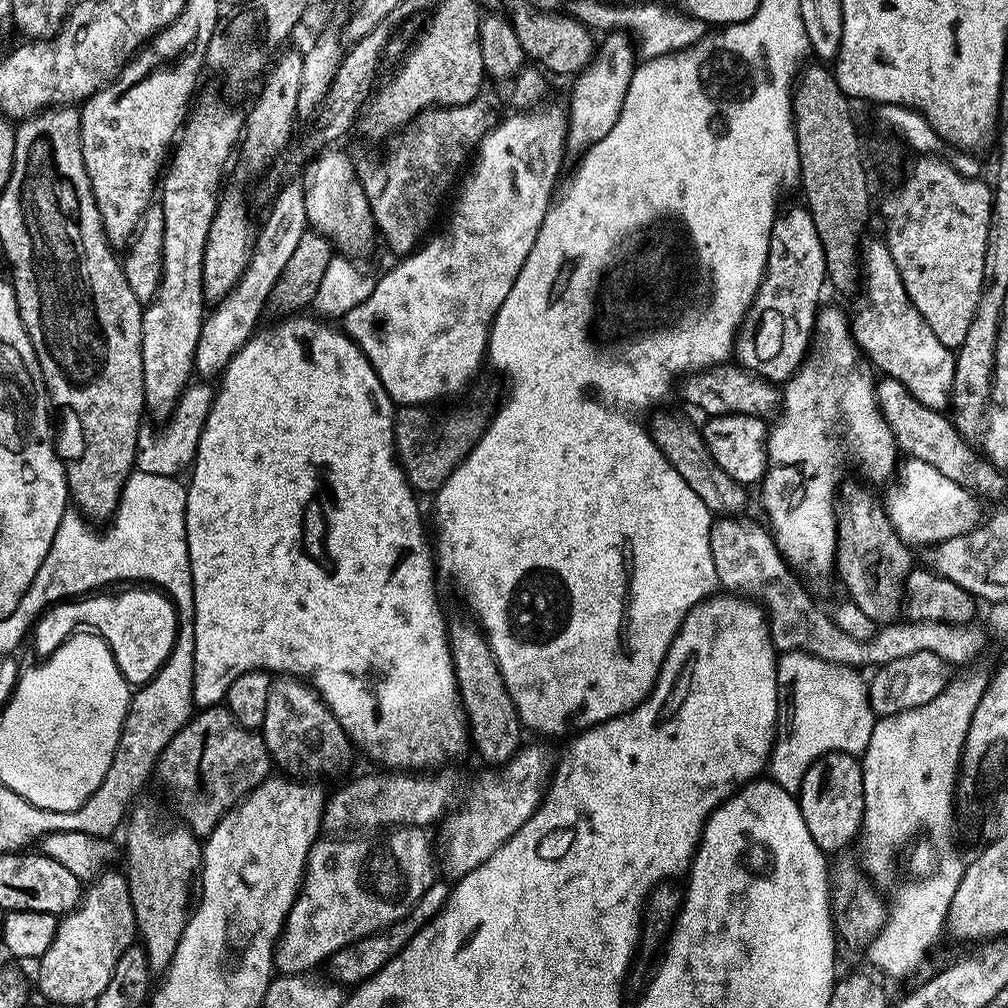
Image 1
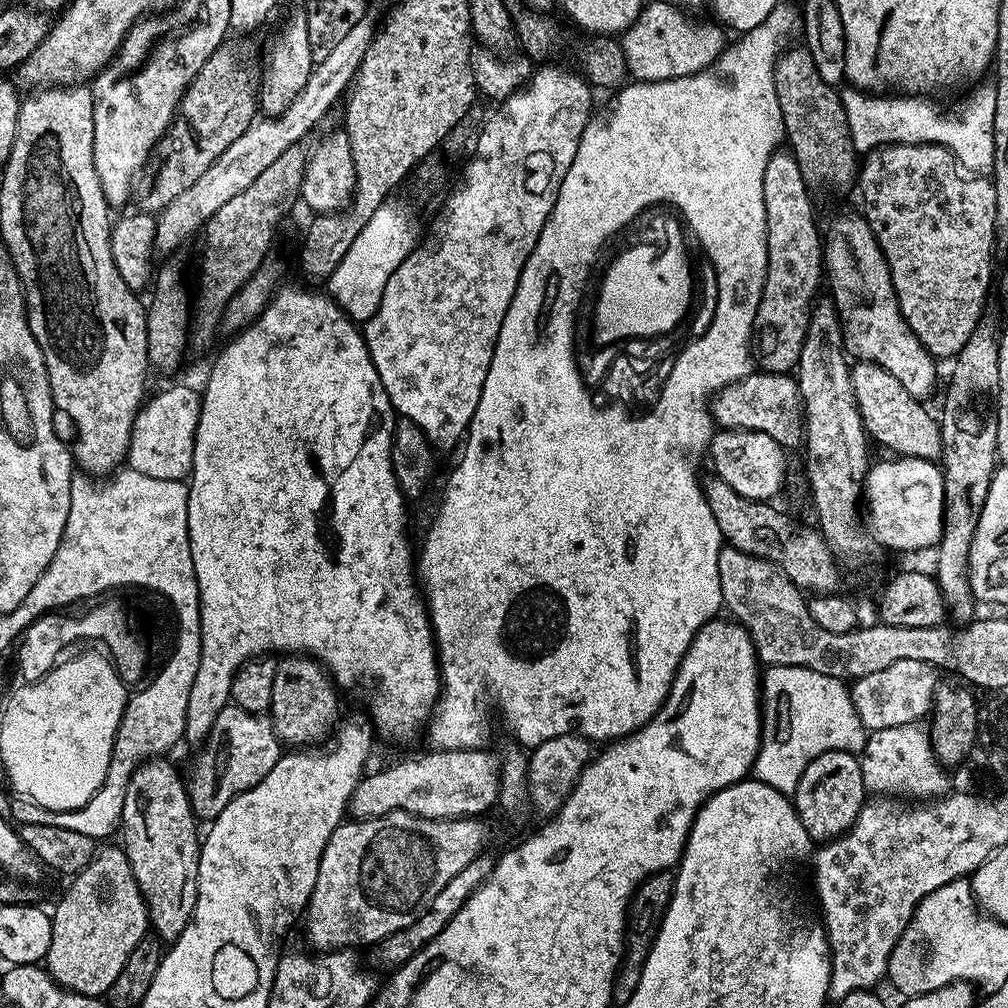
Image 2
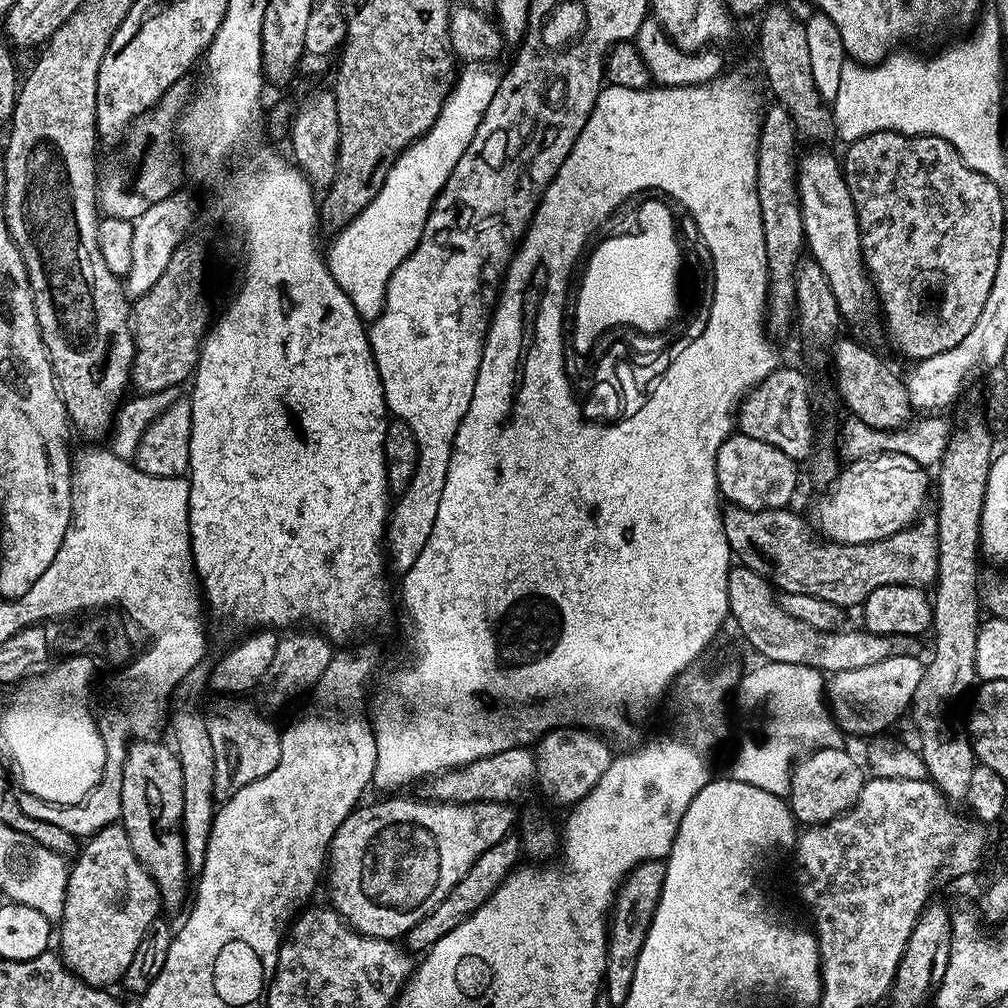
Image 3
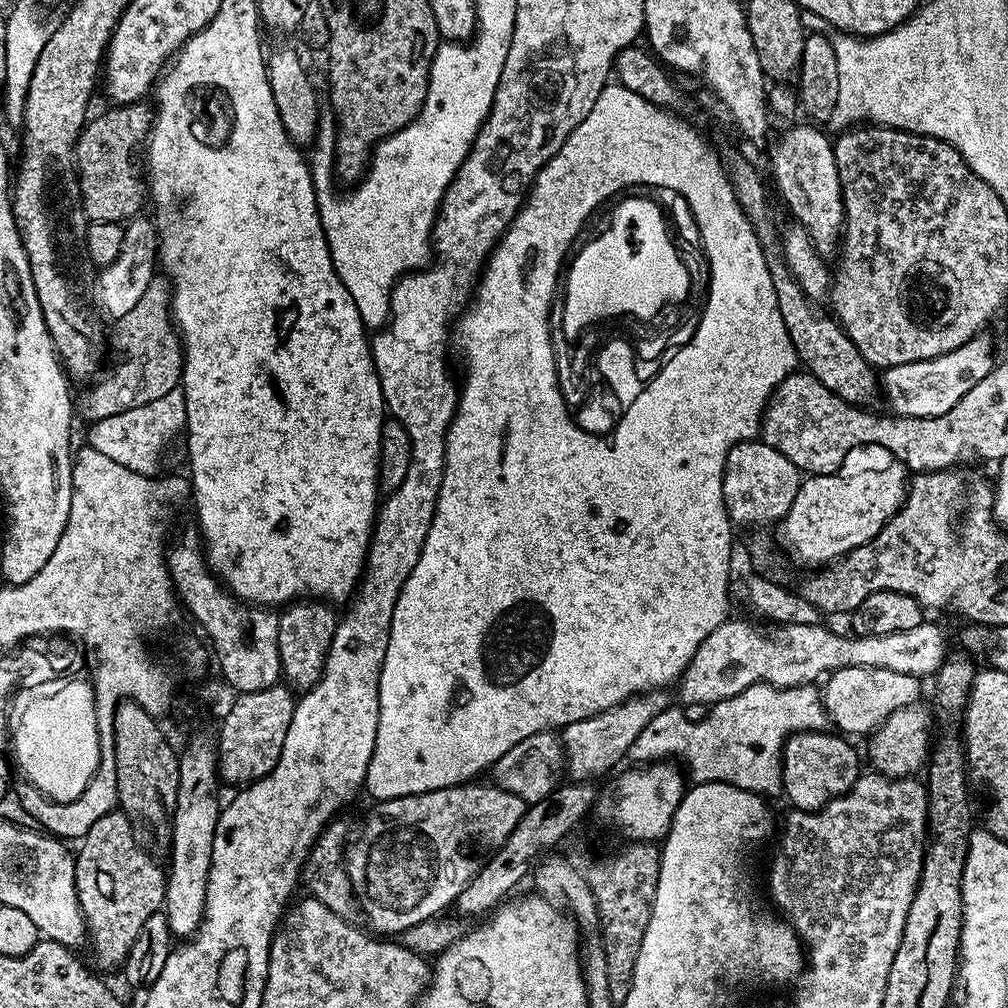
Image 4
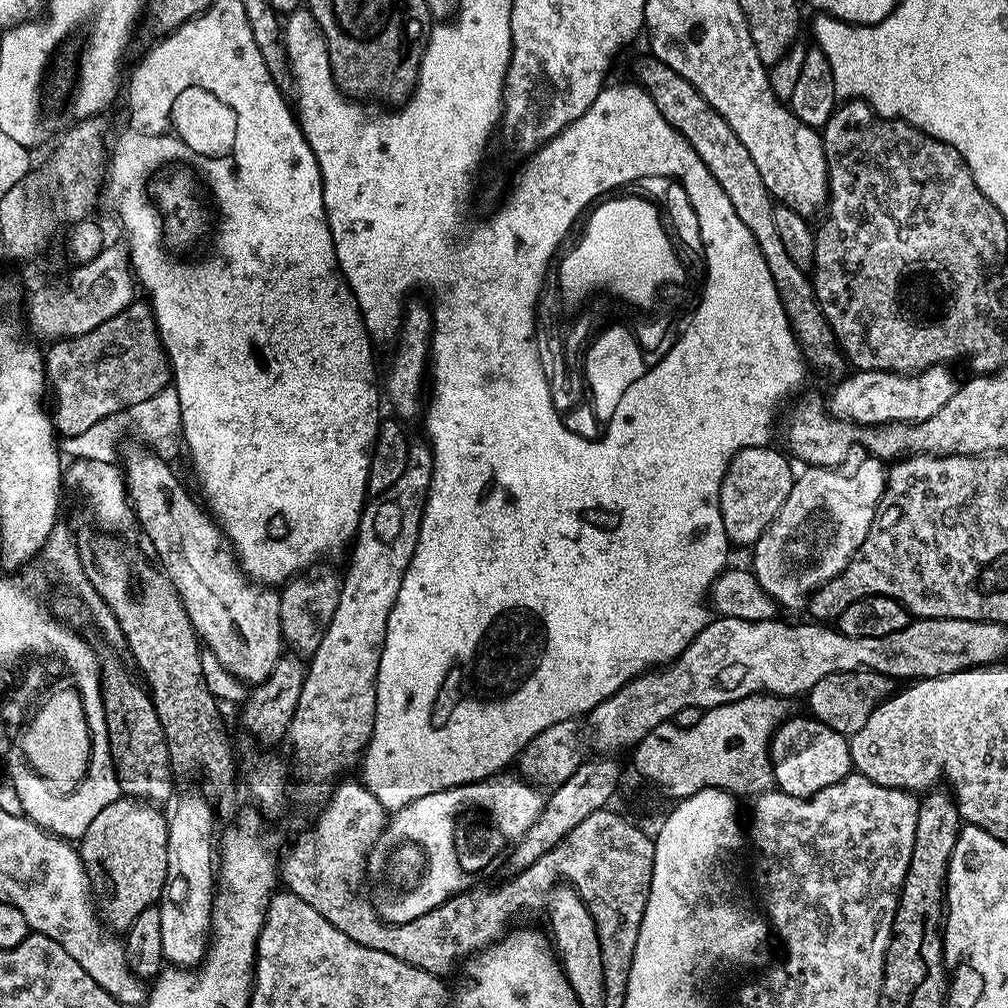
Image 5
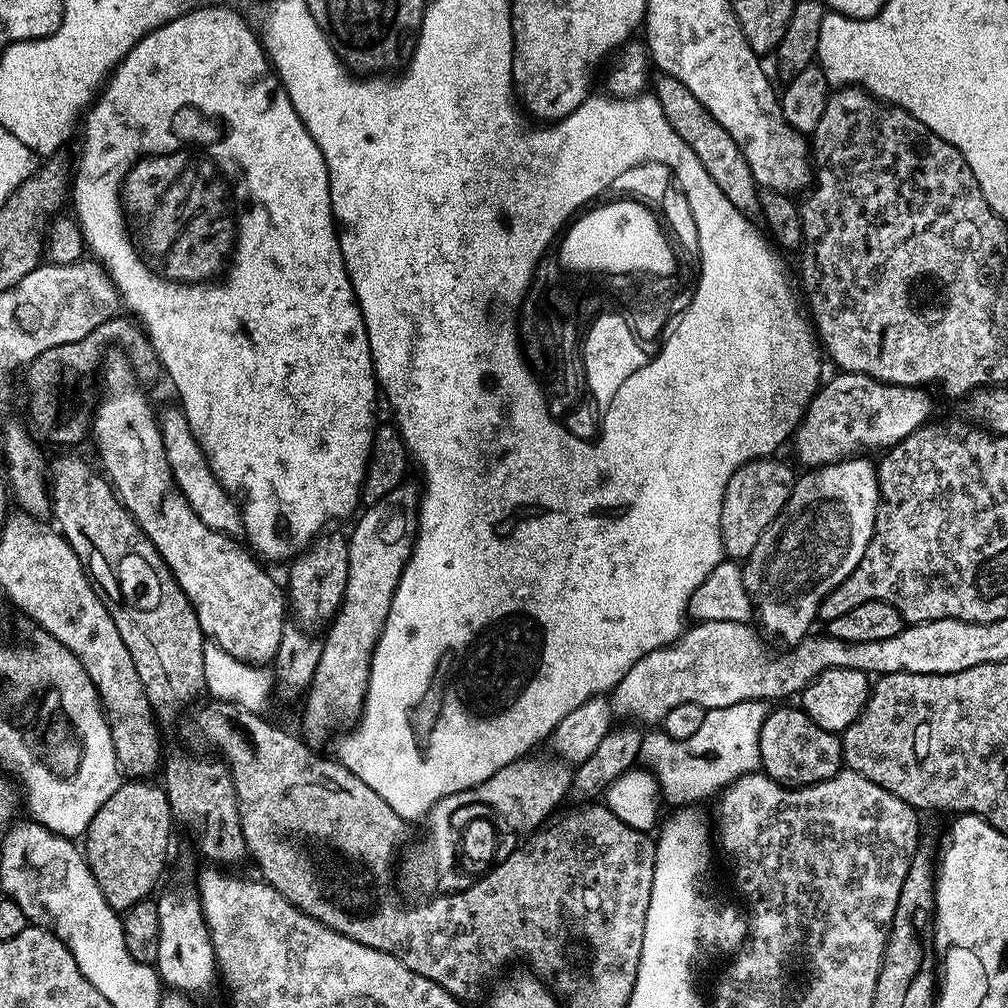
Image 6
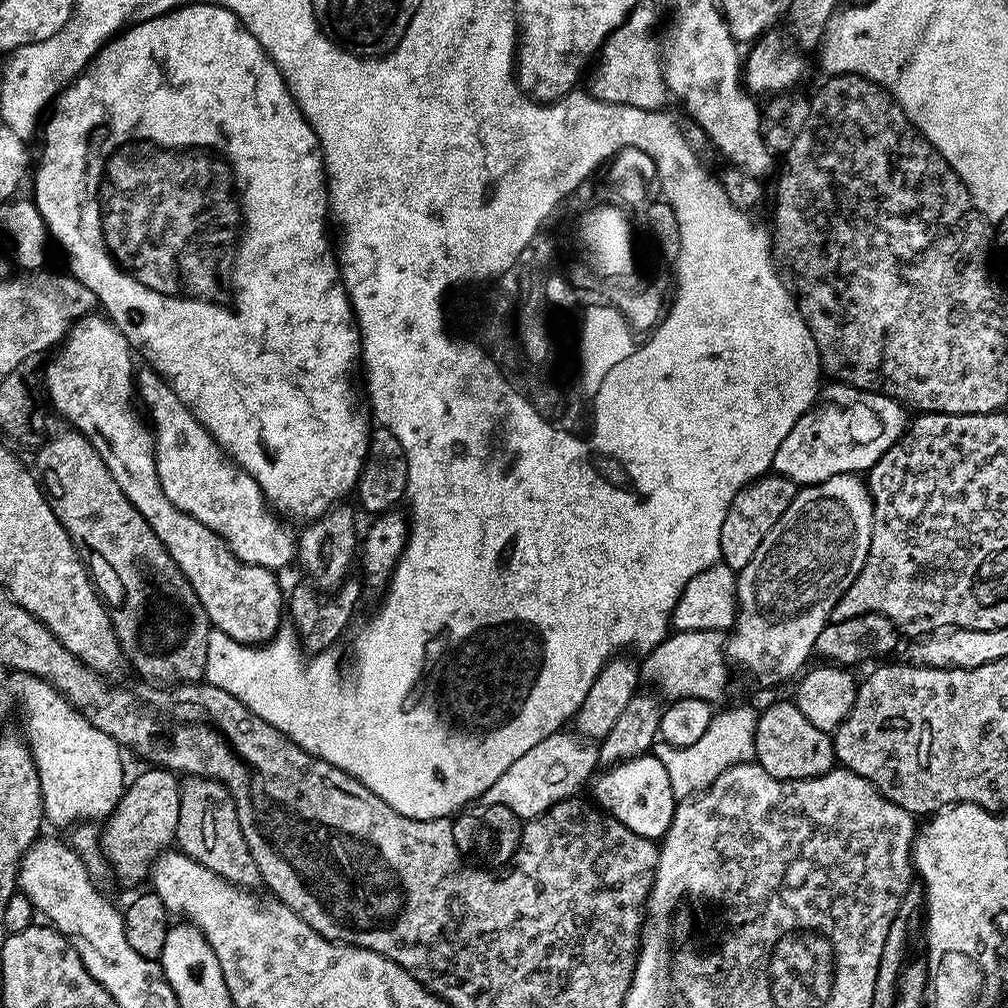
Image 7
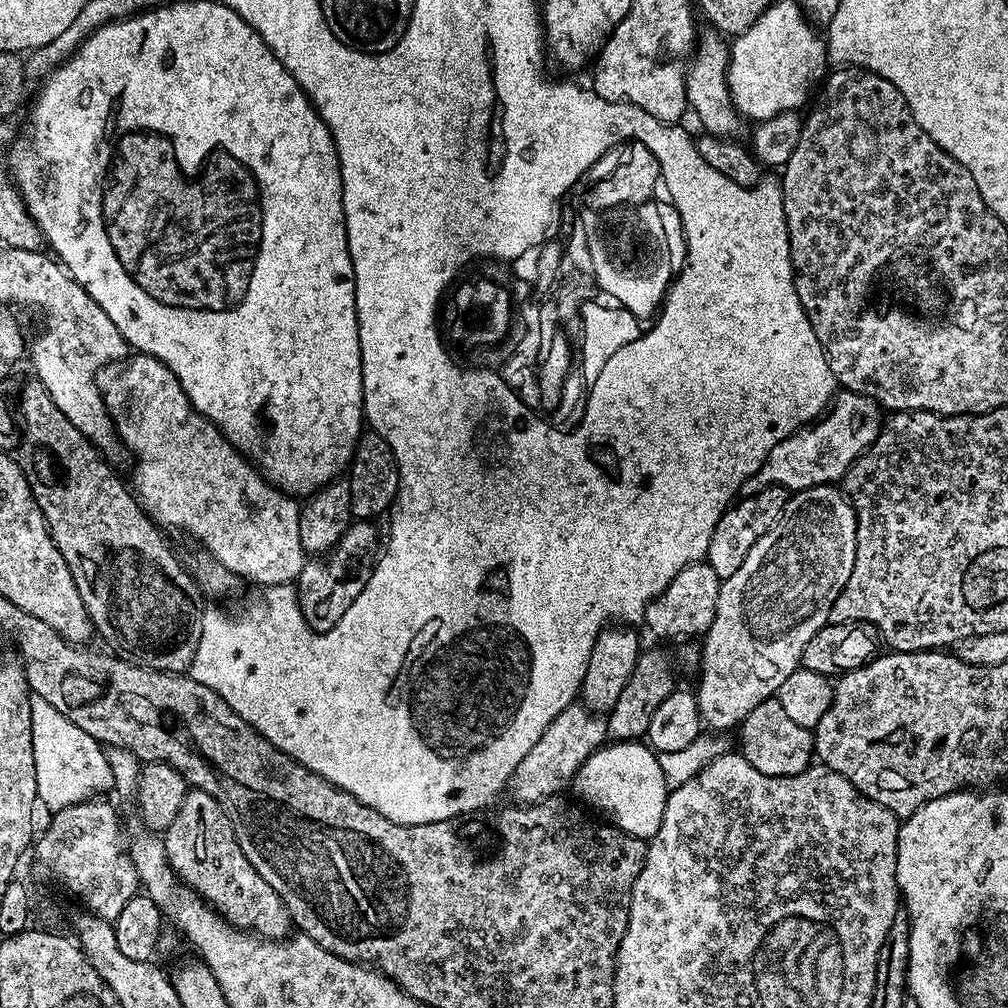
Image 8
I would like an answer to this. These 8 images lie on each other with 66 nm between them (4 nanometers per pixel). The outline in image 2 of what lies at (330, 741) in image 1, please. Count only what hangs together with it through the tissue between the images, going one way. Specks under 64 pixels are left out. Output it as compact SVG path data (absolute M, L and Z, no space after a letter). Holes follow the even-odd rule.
M288 654L276 665L274 674L274 694L270 719L272 728L276 732L281 745L284 746L312 746L315 740L320 740L324 735L331 733L334 728L332 719L336 716L336 692L333 681L330 679L325 667L319 660L303 654Z

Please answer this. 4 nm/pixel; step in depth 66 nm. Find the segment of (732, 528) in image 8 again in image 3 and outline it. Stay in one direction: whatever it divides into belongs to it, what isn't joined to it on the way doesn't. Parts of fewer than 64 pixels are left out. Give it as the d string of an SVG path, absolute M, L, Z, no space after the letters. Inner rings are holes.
M733 434L726 438L726 442L722 442L722 446L718 446L716 484L720 488L721 497L729 505L737 508L745 508L751 512L761 512L767 508L788 508L791 505L792 495L796 492L796 468L798 468L797 461L782 454L782 450L766 442L758 442L758 438Z

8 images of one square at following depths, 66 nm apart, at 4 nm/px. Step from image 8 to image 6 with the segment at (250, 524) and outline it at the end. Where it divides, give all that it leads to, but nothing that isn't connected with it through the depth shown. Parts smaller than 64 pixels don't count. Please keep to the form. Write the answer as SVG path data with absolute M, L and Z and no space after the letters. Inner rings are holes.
M173 406L164 412L164 417L159 417L160 433L164 443L165 457L168 459L168 466L172 471L172 481L176 483L181 496L186 498L186 502L202 518L206 526L210 526L219 532L236 534L242 528L242 508L236 504L228 489L221 486L216 480L216 475L210 470L208 460L204 456L204 451L200 448L200 443L194 438L190 426L186 422L183 411L179 407Z

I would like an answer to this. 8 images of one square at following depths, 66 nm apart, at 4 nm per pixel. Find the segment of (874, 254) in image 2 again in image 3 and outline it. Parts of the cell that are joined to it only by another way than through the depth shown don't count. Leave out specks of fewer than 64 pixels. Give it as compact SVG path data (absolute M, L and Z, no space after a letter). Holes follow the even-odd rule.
M808 152L805 156L803 153L796 170L796 189L800 194L807 251L822 266L826 278L830 278L830 290L834 290L841 317L852 324L868 324L875 316L877 319L876 287L864 265L858 214L844 180L841 161L828 152Z

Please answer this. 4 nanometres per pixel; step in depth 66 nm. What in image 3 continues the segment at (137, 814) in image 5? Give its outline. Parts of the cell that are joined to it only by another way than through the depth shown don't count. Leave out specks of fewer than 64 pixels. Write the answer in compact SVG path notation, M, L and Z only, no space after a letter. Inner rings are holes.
M123 825L103 827L83 843L69 867L66 902L56 934L57 943L60 942L58 954L85 984L112 988L123 979L146 930L161 910L157 884L138 862Z

